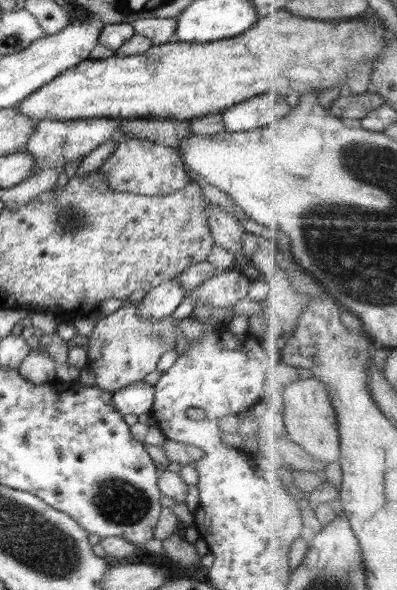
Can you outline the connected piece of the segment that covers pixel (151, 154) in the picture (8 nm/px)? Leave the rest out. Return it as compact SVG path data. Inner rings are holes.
M139 137L116 139L115 151L99 169L106 176L106 185L118 193L159 197L176 193L191 182L177 149Z

